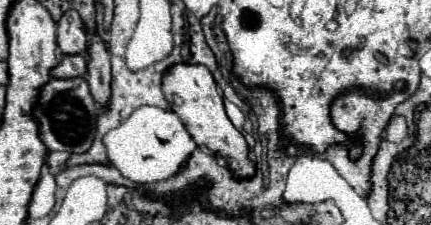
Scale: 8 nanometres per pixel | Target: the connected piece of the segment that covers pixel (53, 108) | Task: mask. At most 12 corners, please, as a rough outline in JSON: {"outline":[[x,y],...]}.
{"outline":[[52,77],[32,107],[50,151],[84,153],[98,103],[84,77]]}

